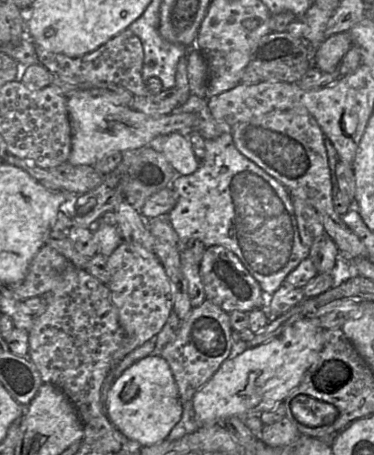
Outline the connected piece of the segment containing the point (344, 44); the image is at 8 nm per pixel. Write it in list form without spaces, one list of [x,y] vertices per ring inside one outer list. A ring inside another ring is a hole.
[[[348,32],[332,35],[318,47],[314,66],[324,72],[337,73],[344,55],[352,46],[353,42]]]

